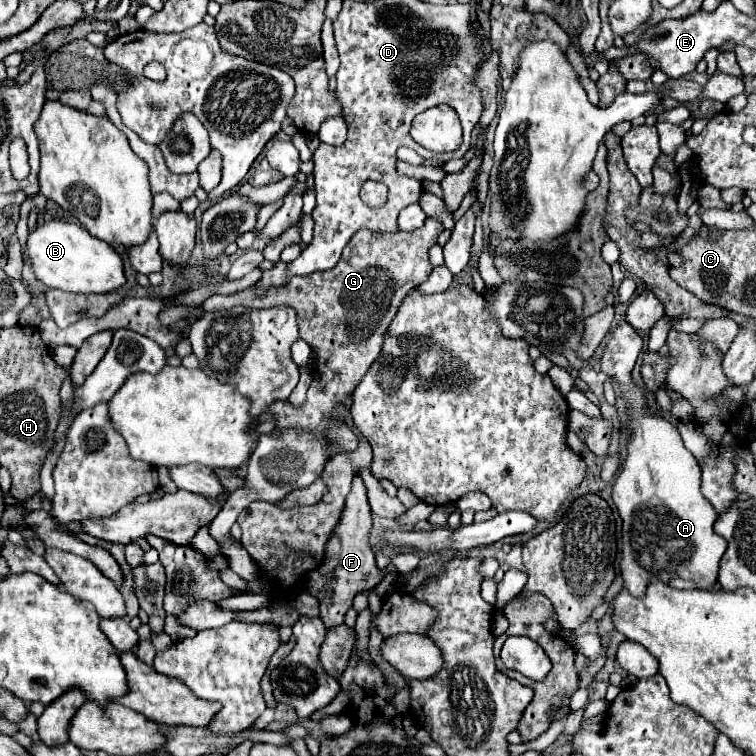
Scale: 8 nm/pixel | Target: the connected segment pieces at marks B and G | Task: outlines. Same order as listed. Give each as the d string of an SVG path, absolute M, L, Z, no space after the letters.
M51 219L29 233L27 245L31 267L37 279L51 289L61 289L75 295L103 295L123 287L127 281L121 255L109 243L93 239L81 225Z
M427 217L421 229L415 231L397 231L391 235L377 235L371 233L367 229L361 229L351 243L345 247L345 253L341 257L341 261L337 263L337 267L329 269L329 271L319 271L319 273L311 273L307 277L295 277L291 279L289 287L271 287L267 293L259 295L255 287L249 287L245 291L237 291L233 295L211 295L205 301L205 311L217 311L217 309L229 309L235 305L247 305L253 309L267 309L267 307L275 307L275 293L279 293L279 301L283 305L291 305L295 307L297 315L299 315L299 333L301 339L307 341L315 351L315 373L313 374L313 383L311 383L307 391L307 399L301 407L291 405L289 401L277 401L271 405L271 409L263 415L259 415L259 421L267 421L269 417L277 419L277 429L285 429L285 427L301 427L313 433L321 433L325 429L325 423L329 417L339 417L343 421L343 417L337 413L335 409L335 401L345 403L347 395L351 389L357 387L357 383L363 379L363 375L367 373L367 369L371 367L371 363L377 359L377 355L381 353L381 345L383 345L383 335L389 327L389 323L393 321L395 313L399 311L399 305L403 303L403 299L407 297L409 291L413 291L415 287L419 287L423 281L427 281L429 273L433 271L431 263L429 263L429 249L437 243L439 233L445 227L439 223L439 219L431 219Z

